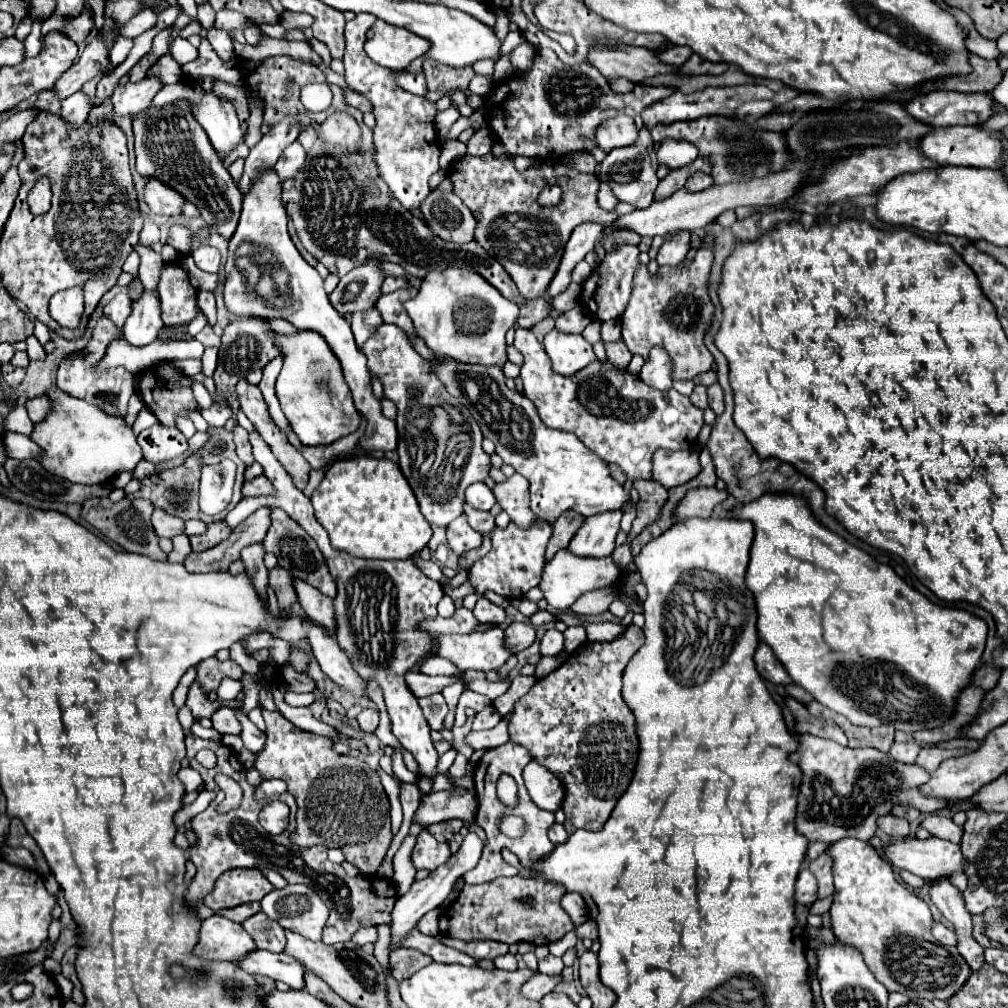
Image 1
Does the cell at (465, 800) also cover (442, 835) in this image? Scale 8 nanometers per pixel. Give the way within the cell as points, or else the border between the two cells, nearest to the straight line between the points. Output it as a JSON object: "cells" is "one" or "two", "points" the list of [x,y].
{"cells":"two","points":[[427,828],[432,824],[440,823],[441,821],[448,821],[451,819],[462,819],[467,825]]}

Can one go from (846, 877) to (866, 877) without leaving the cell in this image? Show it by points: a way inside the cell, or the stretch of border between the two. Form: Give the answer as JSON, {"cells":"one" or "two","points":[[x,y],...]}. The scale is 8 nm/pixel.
{"cells":"one","points":[[855,873]]}

